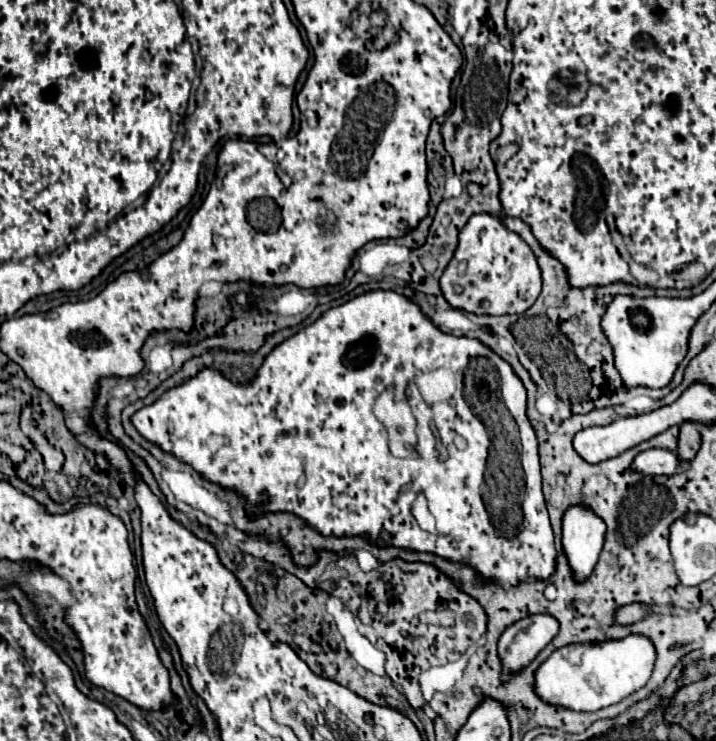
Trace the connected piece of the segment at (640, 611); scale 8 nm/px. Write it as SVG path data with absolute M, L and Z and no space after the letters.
M630 604L628 608L620 608L620 612L616 612L616 622L618 624L632 624L636 620L642 620L650 612L652 610L644 608L644 604Z

